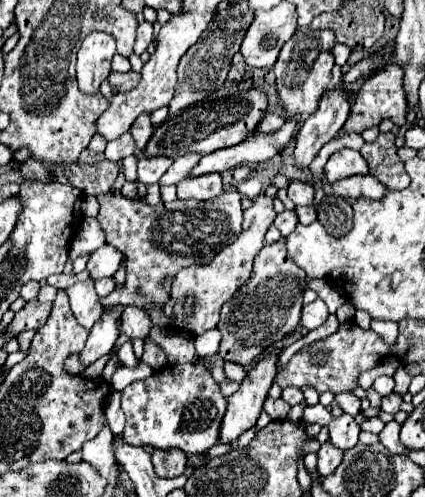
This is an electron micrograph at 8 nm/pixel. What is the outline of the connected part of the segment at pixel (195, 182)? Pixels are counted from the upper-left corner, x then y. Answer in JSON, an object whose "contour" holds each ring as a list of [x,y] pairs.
{"contour":[[[210,173],[194,179],[184,179],[178,185],[178,199],[216,199],[224,189],[220,173]]]}

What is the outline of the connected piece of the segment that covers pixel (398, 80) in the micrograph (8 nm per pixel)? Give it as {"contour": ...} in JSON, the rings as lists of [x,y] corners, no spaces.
{"contour":[[[389,64],[380,67],[380,71],[376,71],[376,75],[370,75],[368,79],[364,79],[360,91],[356,93],[350,117],[348,117],[346,125],[340,129],[340,135],[362,133],[370,127],[378,127],[384,119],[390,119],[394,125],[404,125],[406,123],[406,113],[408,113],[408,104],[403,88],[403,77],[404,72],[400,66]]]}

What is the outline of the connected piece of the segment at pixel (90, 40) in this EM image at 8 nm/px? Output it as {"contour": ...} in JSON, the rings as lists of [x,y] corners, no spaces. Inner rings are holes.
{"contour":[[[94,31],[82,41],[76,63],[76,77],[80,91],[88,95],[98,93],[100,83],[110,75],[110,61],[114,53],[116,53],[116,41],[108,33]]]}

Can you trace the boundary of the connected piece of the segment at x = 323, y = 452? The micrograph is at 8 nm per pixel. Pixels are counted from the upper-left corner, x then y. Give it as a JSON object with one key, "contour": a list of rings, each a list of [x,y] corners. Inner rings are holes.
{"contour":[[[322,443],[318,451],[318,471],[322,477],[330,475],[342,461],[342,451],[338,447],[332,447],[332,443]]]}

